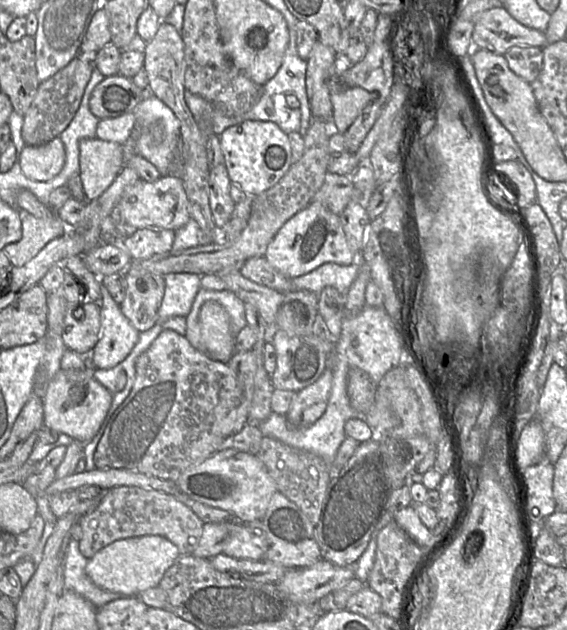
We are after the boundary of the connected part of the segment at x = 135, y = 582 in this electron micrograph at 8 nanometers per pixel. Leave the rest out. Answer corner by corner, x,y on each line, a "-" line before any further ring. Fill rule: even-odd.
146,535
116,540
88,559
85,572
98,587
127,597
159,586
164,573
180,556
176,545
165,537

